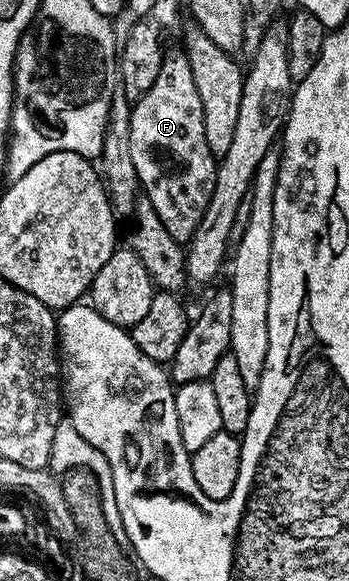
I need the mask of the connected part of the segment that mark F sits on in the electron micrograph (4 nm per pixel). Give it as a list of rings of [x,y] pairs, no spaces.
[[[167,52],[162,58],[156,83],[152,83],[152,87],[148,87],[148,91],[133,102],[130,110],[130,146],[132,163],[136,167],[145,200],[152,203],[160,223],[164,223],[172,239],[180,243],[189,242],[196,231],[196,223],[200,223],[204,215],[204,207],[208,207],[208,199],[212,199],[218,166],[216,155],[208,147],[208,139],[204,139],[204,107],[200,103],[200,91],[196,91],[196,79],[192,79],[190,58],[185,52]]]

